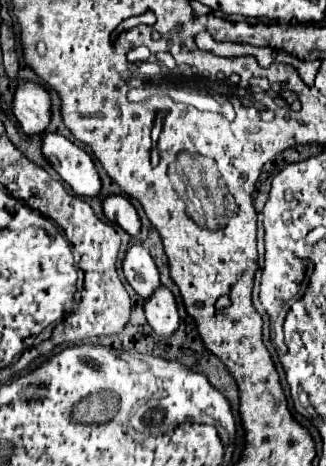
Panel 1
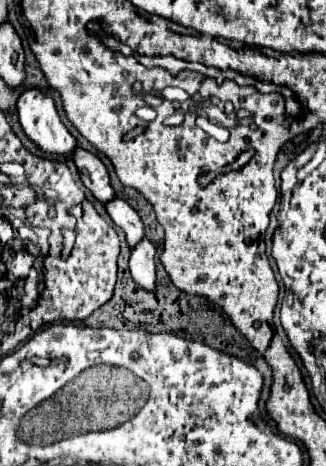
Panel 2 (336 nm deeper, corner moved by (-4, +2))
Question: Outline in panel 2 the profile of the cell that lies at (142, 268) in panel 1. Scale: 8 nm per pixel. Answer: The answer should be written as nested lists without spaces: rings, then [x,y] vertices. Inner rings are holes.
[[[114,198],[112,202],[106,204],[106,210],[108,210],[108,216],[112,218],[112,222],[114,222],[118,228],[124,230],[130,248],[134,248],[134,246],[146,236],[144,224],[142,224],[138,212],[136,212],[130,204],[126,204],[124,200]]]

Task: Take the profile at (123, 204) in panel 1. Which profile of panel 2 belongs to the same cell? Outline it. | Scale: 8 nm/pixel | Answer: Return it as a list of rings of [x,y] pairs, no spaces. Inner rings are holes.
[[[78,148],[72,158],[74,158],[76,166],[78,166],[78,172],[82,176],[84,186],[94,194],[94,198],[98,202],[108,204],[110,200],[116,198],[116,192],[114,192],[114,188],[110,184],[108,170],[106,170],[106,166],[102,164],[102,160],[98,156],[94,156],[88,150]]]

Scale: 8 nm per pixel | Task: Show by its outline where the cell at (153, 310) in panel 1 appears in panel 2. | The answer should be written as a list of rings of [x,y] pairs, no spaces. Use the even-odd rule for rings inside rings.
[[[148,238],[138,242],[138,246],[132,250],[130,274],[140,288],[148,292],[156,290],[156,248]]]

